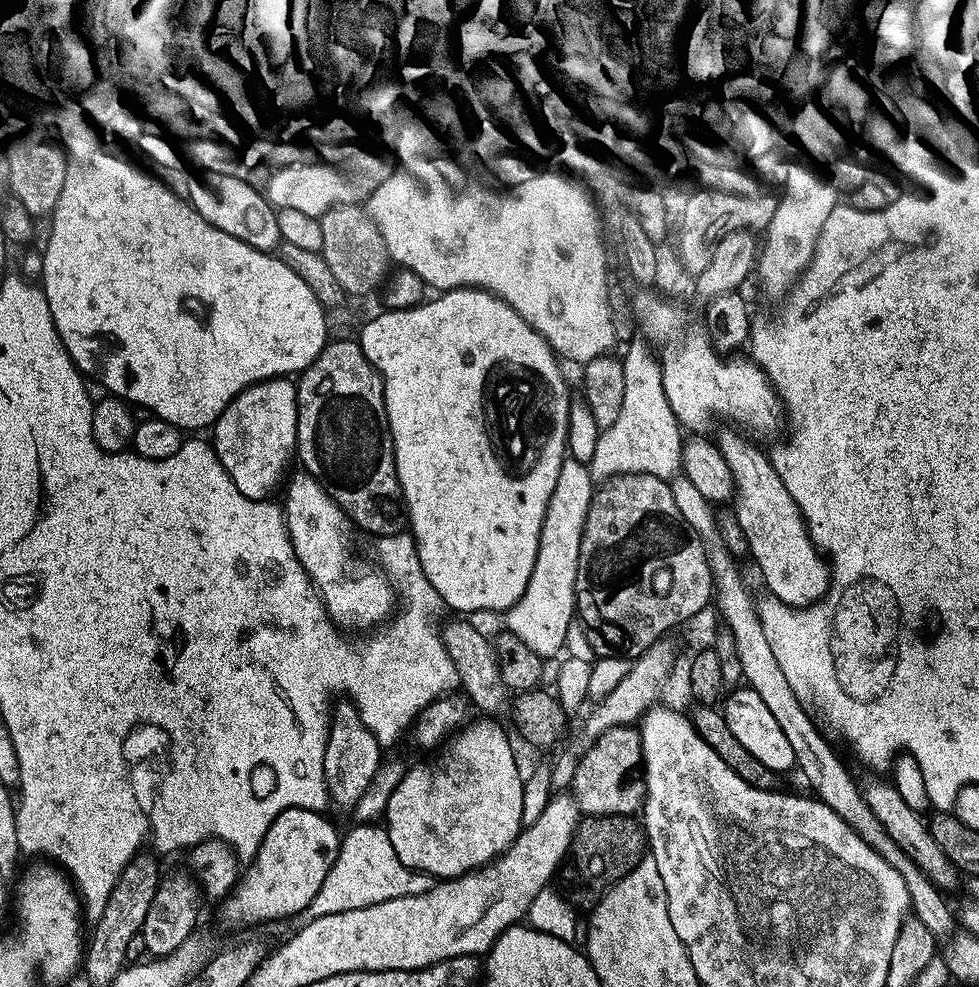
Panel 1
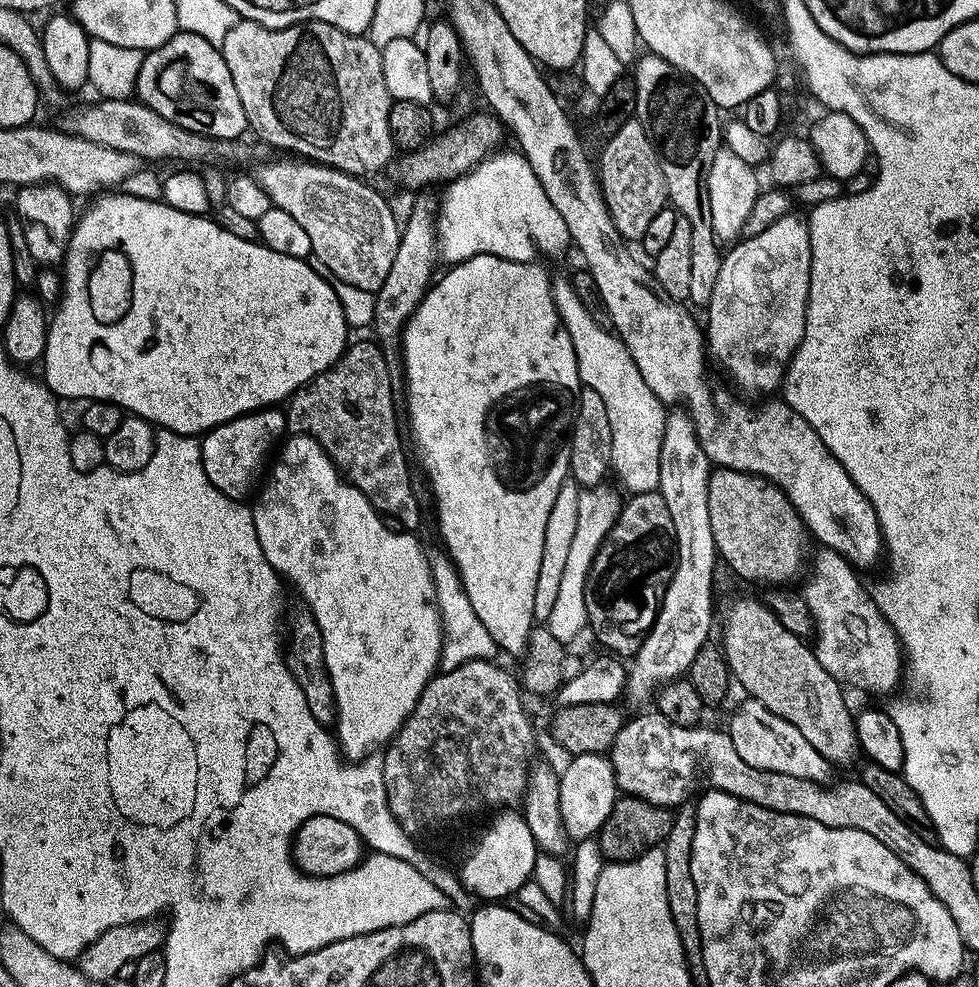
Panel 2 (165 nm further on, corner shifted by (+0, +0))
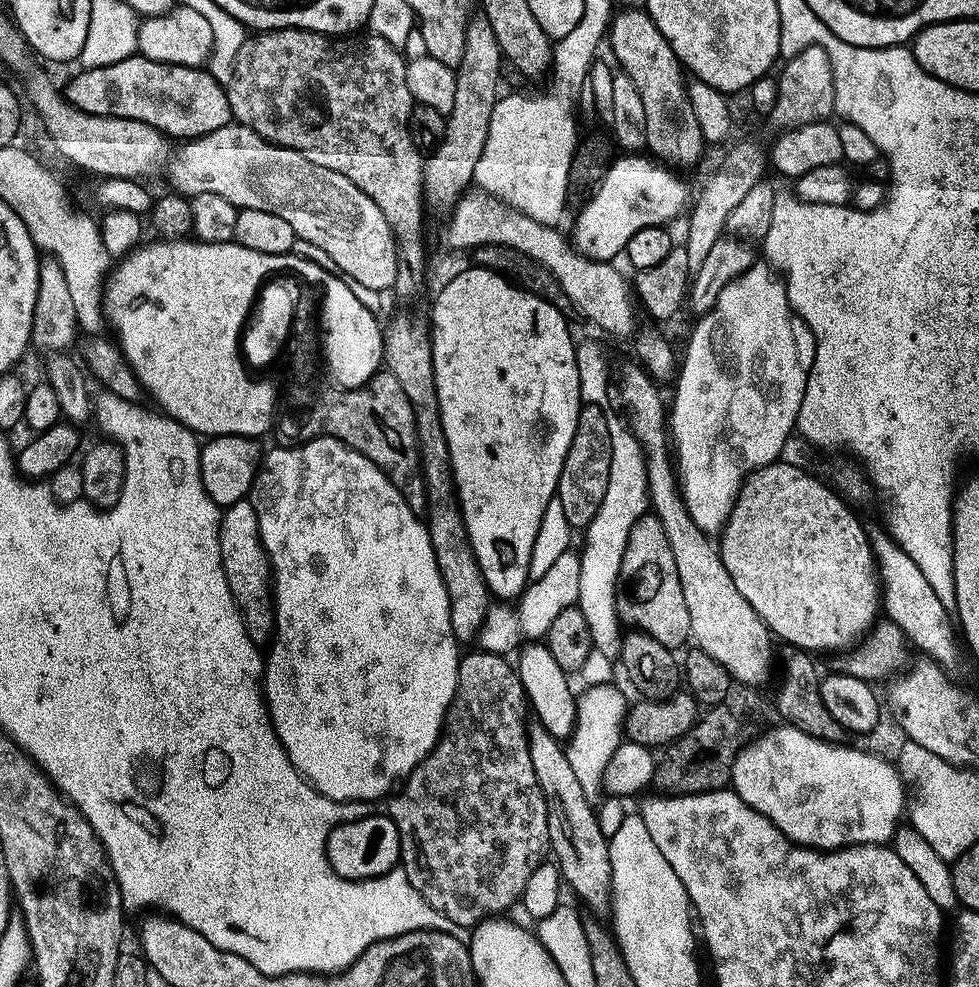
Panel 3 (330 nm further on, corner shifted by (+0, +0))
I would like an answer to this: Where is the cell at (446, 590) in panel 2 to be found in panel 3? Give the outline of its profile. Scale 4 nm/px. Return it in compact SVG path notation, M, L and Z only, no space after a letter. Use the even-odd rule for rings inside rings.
M569 549L550 566L542 578L531 581L517 599L516 611L506 602L491 603L487 610L476 642L481 651L507 655L513 652L525 640L543 639L550 625L558 615L578 602L578 590L581 589L581 560L577 551Z

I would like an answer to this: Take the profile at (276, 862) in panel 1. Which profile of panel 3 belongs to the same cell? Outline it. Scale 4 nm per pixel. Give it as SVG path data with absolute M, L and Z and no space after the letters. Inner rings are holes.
M371 814L330 830L324 854L333 872L343 880L370 880L386 875L400 864L400 835L387 814Z

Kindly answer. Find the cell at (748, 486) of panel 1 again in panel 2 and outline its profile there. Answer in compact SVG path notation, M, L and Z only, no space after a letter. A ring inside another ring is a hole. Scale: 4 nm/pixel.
M817 547L816 557L811 557L810 567L807 569L808 581L802 587L802 595L809 607L812 621L815 624L814 651L818 662L842 686L853 684L856 688L869 688L872 692L892 692L902 684L902 649L895 630L886 622L886 618L878 610L871 591L860 581L861 573L849 564L842 554L833 548Z

